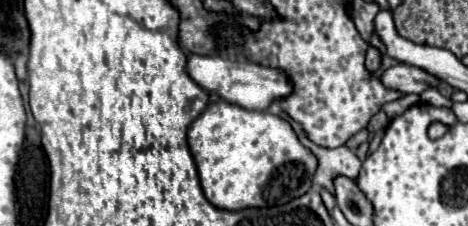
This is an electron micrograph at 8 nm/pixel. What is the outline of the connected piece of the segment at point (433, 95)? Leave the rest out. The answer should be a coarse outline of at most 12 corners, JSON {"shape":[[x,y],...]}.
{"shape":[[426,88],[420,94],[430,106],[450,106],[446,96],[440,96],[438,88]]}

